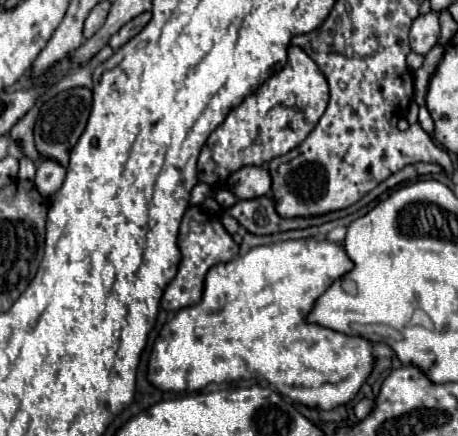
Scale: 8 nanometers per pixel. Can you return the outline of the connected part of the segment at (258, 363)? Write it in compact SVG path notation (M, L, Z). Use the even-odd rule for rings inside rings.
M289 239L273 245L259 245L243 257L211 267L205 277L201 303L181 309L161 329L149 357L149 381L161 391L201 391L211 381L263 379L281 395L307 407L335 409L349 403L371 375L375 363L373 343L365 337L351 337L321 325L311 325L307 323L307 315L319 295L351 269L353 261L347 257L343 245L327 239Z

